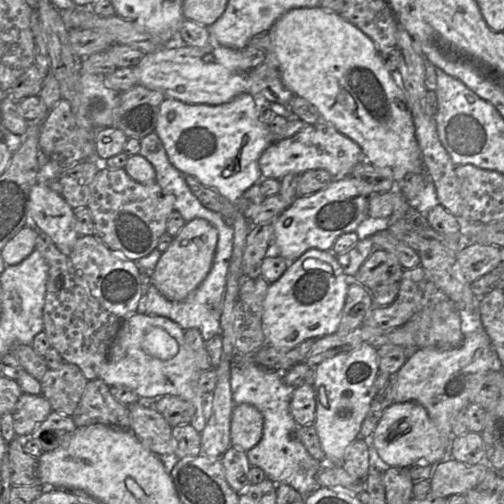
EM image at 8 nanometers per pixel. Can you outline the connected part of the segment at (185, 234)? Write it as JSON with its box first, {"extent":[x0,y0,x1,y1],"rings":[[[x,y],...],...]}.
{"extent":[151,218,218,300],"rings":[[[195,218],[185,223],[173,238],[168,249],[161,254],[152,271],[151,284],[168,300],[185,300],[208,275],[218,242],[217,229],[207,220]]]}

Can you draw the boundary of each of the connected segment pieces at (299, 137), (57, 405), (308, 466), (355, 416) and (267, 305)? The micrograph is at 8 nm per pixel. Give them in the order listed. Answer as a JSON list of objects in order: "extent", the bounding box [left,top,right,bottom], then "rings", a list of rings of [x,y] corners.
[{"extent":[259,121,364,180],"rings":[[[320,121],[312,125],[306,124],[292,137],[269,145],[259,158],[259,167],[262,179],[281,180],[289,173],[302,174],[312,169],[327,170],[335,179],[341,179],[349,177],[353,167],[364,160],[360,147],[353,140],[341,134],[332,125]]]},{"extent":[40,363,88,417],"rings":[[[63,363],[59,369],[48,369],[40,381],[41,394],[49,401],[52,411],[71,417],[77,408],[88,380],[78,366]]]},{"extent":[230,354,322,499],"rings":[[[235,354],[230,367],[230,390],[235,405],[250,404],[263,415],[260,442],[246,452],[251,466],[261,468],[266,478],[275,484],[287,484],[306,499],[317,487],[317,475],[322,463],[315,460],[298,438],[299,427],[290,412],[295,388],[284,383],[285,372],[272,371],[256,364],[250,355]]]},{"extent":[315,343,379,464],"rings":[[[362,343],[351,351],[325,359],[315,368],[316,428],[328,464],[342,464],[346,448],[358,437],[361,425],[376,397],[374,381],[379,373],[377,348]]]},{"extent":[262,249,351,352],"rings":[[[309,249],[294,262],[289,262],[284,274],[276,282],[270,284],[264,300],[262,326],[266,345],[279,352],[288,352],[308,339],[318,339],[336,333],[350,280],[351,278],[343,272],[336,255],[330,251]]]}]

